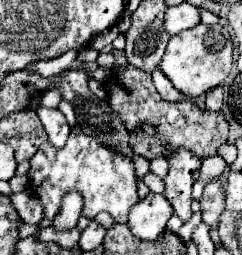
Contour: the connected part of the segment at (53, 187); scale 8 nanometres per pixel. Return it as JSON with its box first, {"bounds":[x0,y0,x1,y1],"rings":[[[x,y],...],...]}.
{"bounds":[28,124,138,222],"rings":[[[76,124],[68,136],[64,148],[52,148],[44,142],[40,150],[30,160],[28,180],[34,194],[44,206],[44,218],[52,220],[60,210],[60,200],[64,192],[80,192],[84,198],[82,216],[94,218],[98,212],[108,212],[116,222],[128,222],[130,208],[138,202],[138,178],[134,172],[132,158],[118,154],[114,148],[100,144],[96,138],[86,136]]]}

